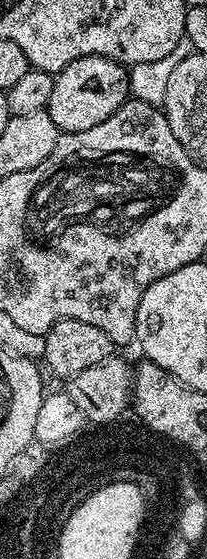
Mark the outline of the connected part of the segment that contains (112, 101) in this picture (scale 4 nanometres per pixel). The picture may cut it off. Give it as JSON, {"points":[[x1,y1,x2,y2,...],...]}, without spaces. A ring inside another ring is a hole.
{"points":[[81,55,65,64,55,75,51,100,57,105,64,120,71,125,94,125,123,112,140,99,132,94,129,71,118,59,106,55]]}

